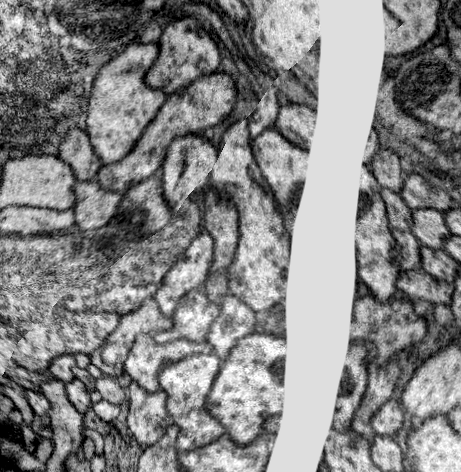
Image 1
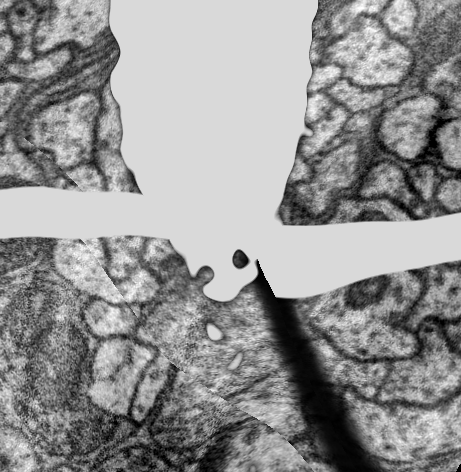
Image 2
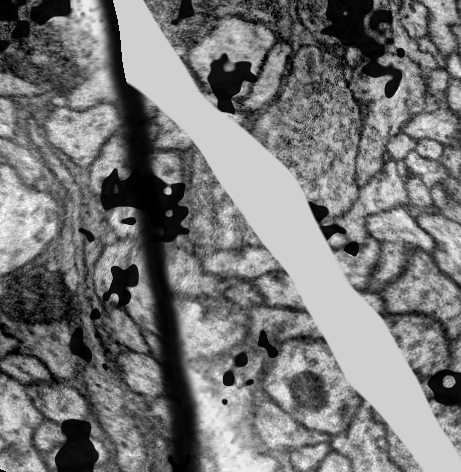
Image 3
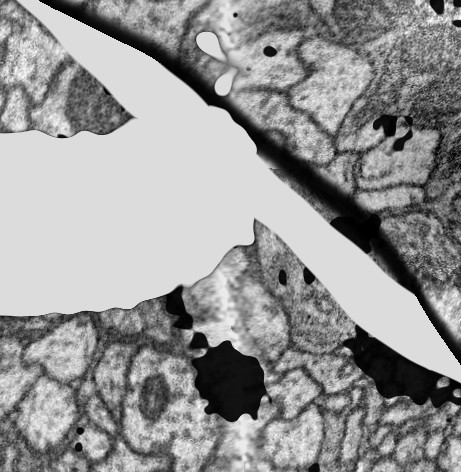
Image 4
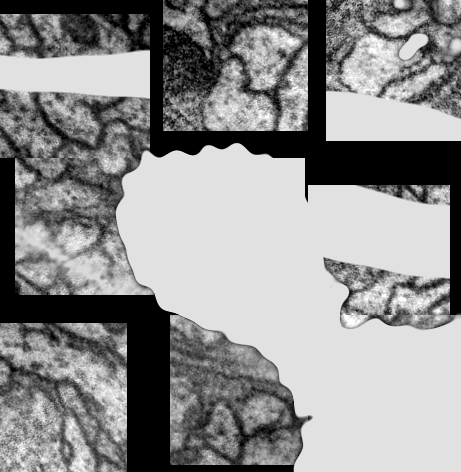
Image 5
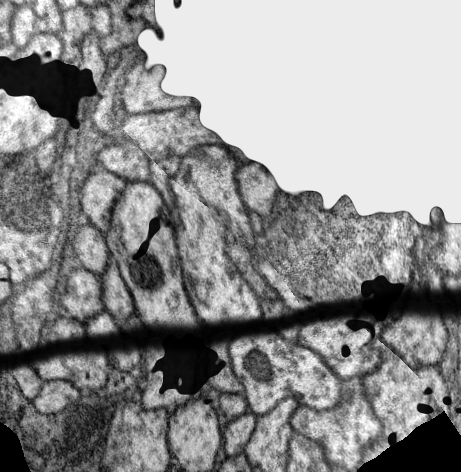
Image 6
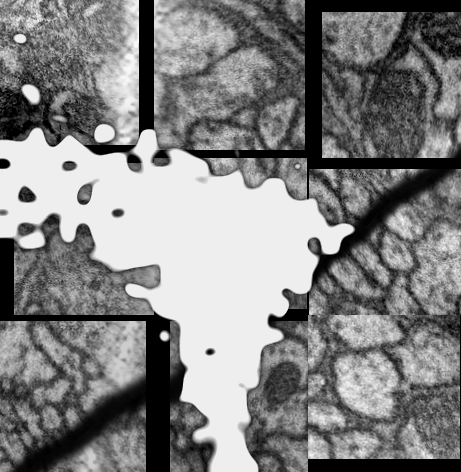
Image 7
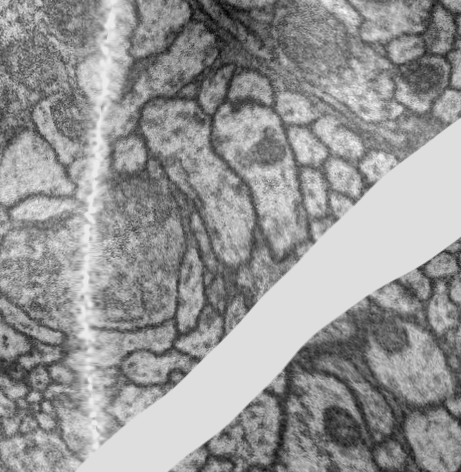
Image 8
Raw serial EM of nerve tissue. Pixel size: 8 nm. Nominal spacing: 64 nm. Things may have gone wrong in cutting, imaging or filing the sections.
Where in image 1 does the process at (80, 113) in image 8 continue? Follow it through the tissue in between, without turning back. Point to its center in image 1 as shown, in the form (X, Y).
(75, 149)

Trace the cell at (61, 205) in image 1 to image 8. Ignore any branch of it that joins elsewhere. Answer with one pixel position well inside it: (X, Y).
(30, 167)

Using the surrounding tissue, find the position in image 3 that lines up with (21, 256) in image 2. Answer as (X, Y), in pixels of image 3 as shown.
(55, 61)

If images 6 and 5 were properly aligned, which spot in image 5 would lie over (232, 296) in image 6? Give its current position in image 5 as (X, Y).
(104, 402)

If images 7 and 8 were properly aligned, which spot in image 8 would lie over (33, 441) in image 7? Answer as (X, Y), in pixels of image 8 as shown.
(29, 406)

